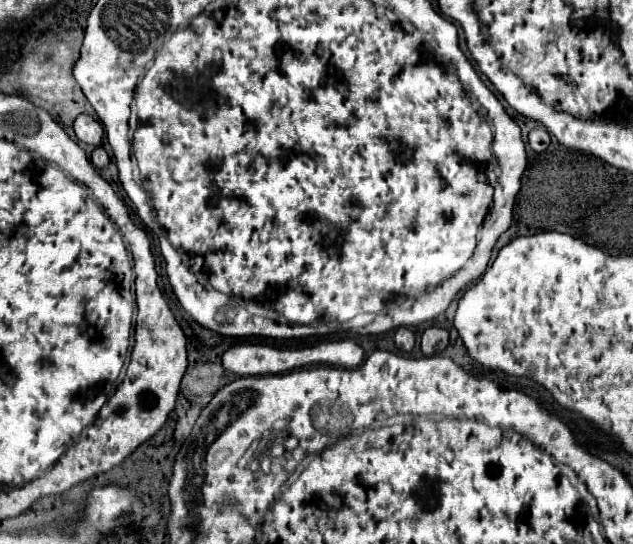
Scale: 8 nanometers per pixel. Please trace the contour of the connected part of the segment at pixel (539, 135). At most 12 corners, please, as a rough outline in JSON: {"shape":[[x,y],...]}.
{"shape":[[544,127],[532,129],[528,135],[532,151],[542,153],[550,145]]}

